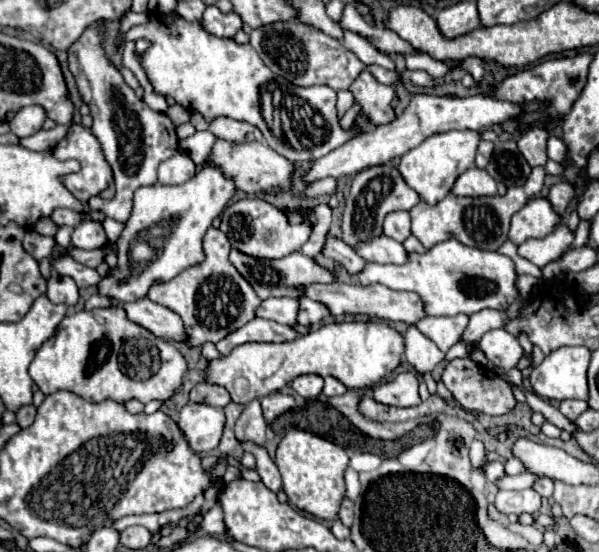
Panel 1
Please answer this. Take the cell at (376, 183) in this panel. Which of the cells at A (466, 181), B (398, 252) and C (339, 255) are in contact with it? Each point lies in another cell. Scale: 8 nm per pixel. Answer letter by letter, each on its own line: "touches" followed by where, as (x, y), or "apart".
A: apart
B: touches (367, 240)
C: touches (345, 242)

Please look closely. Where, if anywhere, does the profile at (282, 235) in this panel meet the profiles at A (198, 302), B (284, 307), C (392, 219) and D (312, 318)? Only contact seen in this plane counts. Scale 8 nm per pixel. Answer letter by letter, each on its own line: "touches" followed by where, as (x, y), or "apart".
A: touches (226, 236)
B: apart
C: apart
D: apart

